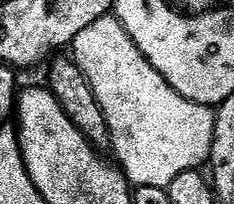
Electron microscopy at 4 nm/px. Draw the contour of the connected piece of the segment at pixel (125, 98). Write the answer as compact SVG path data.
M115 16L95 20L89 28L84 28L83 32L75 36L71 45L71 57L89 81L99 108L103 108L103 116L109 125L111 150L117 153L116 165L129 181L130 187L167 188L175 176L188 170L201 170L208 163L217 119L214 107L192 102L175 92L175 88L171 88L171 84L167 84L167 80L163 80L163 76L159 76L159 72L155 72L152 64L139 52Z

